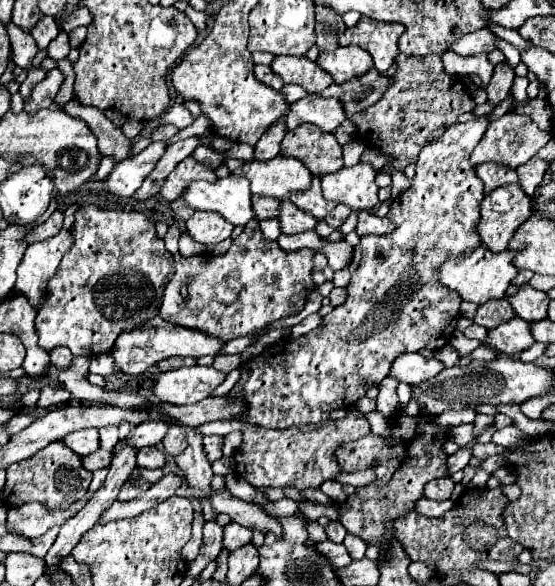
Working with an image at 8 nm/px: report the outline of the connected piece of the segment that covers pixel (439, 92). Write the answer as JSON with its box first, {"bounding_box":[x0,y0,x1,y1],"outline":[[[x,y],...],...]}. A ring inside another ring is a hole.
{"bounding_box":[351,53,475,169],"outline":[[[399,53],[395,65],[395,75],[391,77],[389,89],[383,97],[369,109],[353,115],[351,123],[371,147],[395,157],[395,161],[387,167],[405,169],[409,163],[417,161],[419,151],[427,143],[443,135],[443,131],[451,127],[461,113],[471,111],[475,103],[463,81],[445,73],[441,55],[437,53],[425,57],[409,57]]]}

